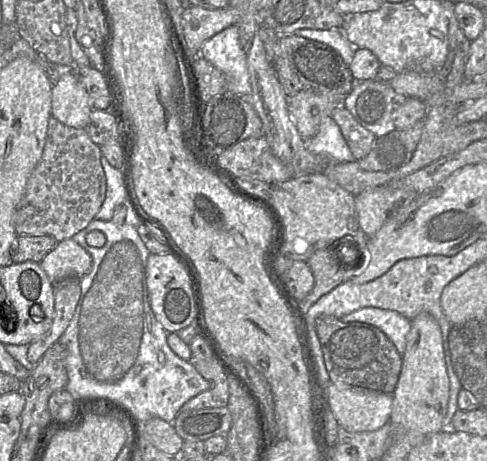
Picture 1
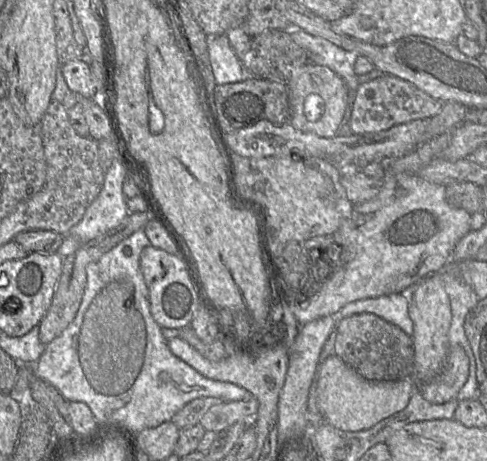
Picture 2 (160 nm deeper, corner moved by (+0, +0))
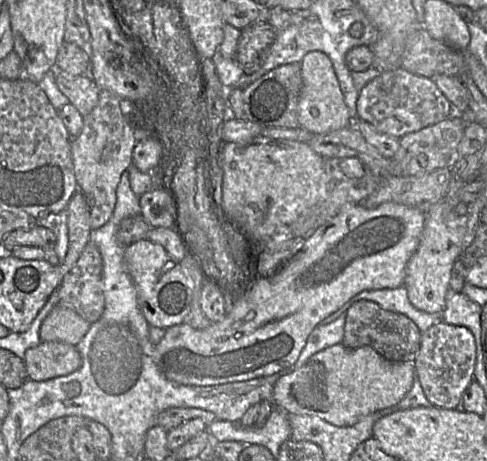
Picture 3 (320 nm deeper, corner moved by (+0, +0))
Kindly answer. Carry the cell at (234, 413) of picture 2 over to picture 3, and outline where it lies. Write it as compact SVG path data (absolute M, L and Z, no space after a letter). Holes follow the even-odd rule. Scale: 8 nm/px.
M338 343L311 356L301 368L282 375L274 385L272 402L288 413L316 416L338 427L353 426L369 414L399 403L413 385L414 371L414 361L390 361L370 346L351 349Z

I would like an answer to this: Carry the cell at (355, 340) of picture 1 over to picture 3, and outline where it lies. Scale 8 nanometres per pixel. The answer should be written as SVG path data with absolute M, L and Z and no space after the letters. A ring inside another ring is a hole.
M369 300L356 301L346 312L342 344L355 349L370 346L382 357L390 361L415 361L420 348L421 332L405 315L382 309Z

